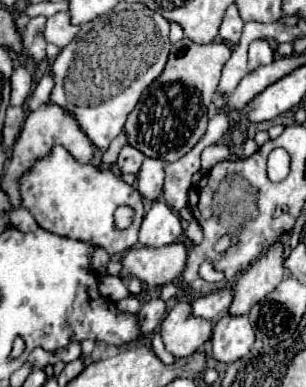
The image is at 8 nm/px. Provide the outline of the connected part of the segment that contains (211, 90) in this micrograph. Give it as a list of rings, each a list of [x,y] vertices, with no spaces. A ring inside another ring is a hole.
[[[181,39],[171,47],[163,73],[141,93],[139,103],[129,113],[125,123],[127,143],[139,149],[145,157],[157,157],[161,161],[177,161],[205,133],[209,121],[209,107],[217,91],[221,69],[229,59],[231,49],[225,43],[197,45],[189,39]]]

